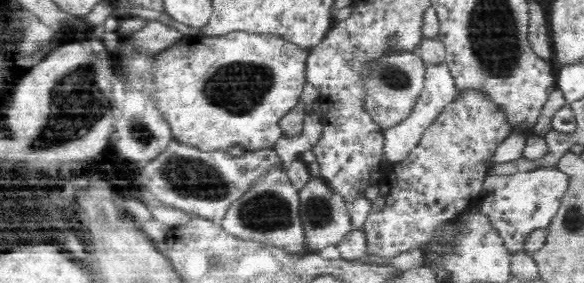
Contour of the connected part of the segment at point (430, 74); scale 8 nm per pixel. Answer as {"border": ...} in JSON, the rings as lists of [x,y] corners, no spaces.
{"border":[[[445,63],[426,65],[425,69],[425,88],[421,90],[421,95],[416,98],[415,106],[405,120],[402,120],[394,127],[387,128],[384,134],[384,155],[388,162],[398,163],[405,160],[407,155],[413,150],[427,128],[435,122],[435,119],[443,112],[443,109],[452,103],[461,93],[457,91],[455,79],[451,75],[449,67]]]}

